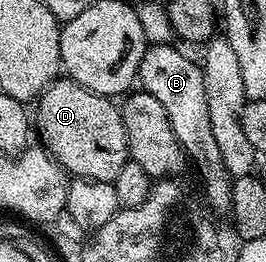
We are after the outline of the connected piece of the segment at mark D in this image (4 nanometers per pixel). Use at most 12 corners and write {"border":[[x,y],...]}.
{"border":[[72,80],[36,99],[40,145],[73,178],[130,161],[120,105]]}

